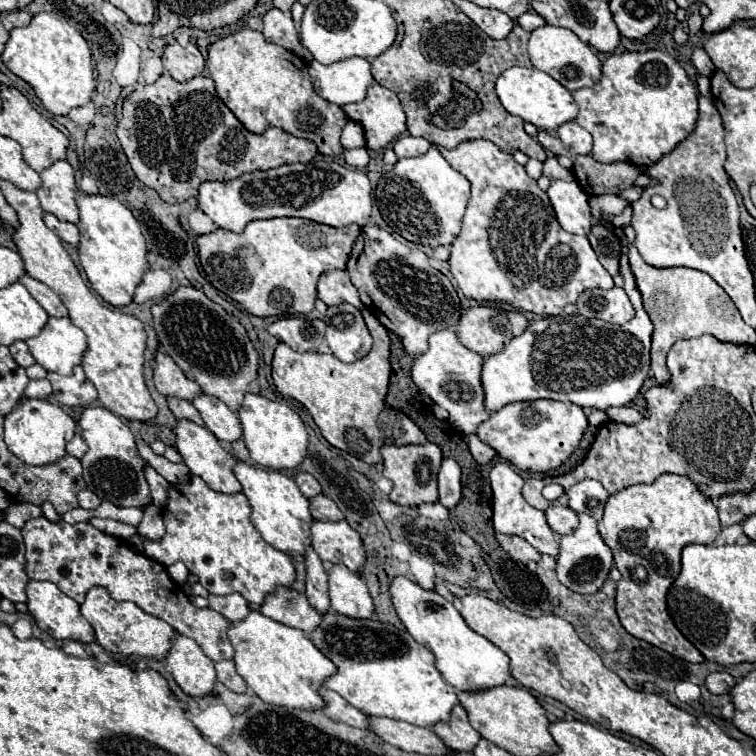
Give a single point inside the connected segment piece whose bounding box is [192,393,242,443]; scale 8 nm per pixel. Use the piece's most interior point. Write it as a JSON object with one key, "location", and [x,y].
{"location":[224,424]}

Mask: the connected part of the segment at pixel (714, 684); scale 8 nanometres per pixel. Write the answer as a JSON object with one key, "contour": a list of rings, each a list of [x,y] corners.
{"contour":[[[710,673],[706,677],[706,687],[714,695],[724,695],[734,687],[734,677],[730,673]]]}

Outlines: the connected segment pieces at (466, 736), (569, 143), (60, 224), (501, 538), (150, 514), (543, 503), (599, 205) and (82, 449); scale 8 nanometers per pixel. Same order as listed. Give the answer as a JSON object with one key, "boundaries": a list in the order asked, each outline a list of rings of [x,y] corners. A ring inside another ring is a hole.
{"boundaries":[[[[456,705],[452,709],[450,721],[438,723],[432,729],[452,751],[472,751],[480,741],[480,733],[470,725],[466,709],[462,705]]],[[[568,121],[558,127],[558,139],[574,155],[588,155],[592,151],[592,135],[574,121]]],[[[46,213],[44,215],[44,223],[50,231],[54,231],[62,241],[70,243],[70,245],[78,245],[80,243],[80,233],[78,233],[78,227],[74,223],[66,223],[66,221],[60,221],[56,219],[54,215]]],[[[498,533],[496,539],[498,539],[498,543],[502,545],[502,549],[504,549],[514,561],[524,563],[524,565],[526,565],[528,561],[540,561],[540,553],[538,553],[526,539],[522,539],[522,537],[518,537],[518,535],[502,535],[502,533]]],[[[148,505],[144,509],[144,517],[138,525],[138,533],[142,537],[148,537],[150,541],[160,541],[164,537],[164,521],[162,521],[162,511],[154,505]]],[[[544,477],[544,479],[528,479],[526,481],[526,485],[524,485],[524,499],[532,505],[532,507],[536,507],[536,509],[548,509],[552,503],[550,501],[546,501],[546,499],[542,499],[542,487],[544,485],[548,485],[548,477]]],[[[600,195],[600,197],[590,197],[592,215],[594,215],[596,219],[600,219],[600,213],[620,215],[628,205],[630,205],[630,201],[622,199],[620,195]]],[[[76,433],[76,435],[74,435],[74,439],[66,445],[66,451],[68,451],[70,455],[74,455],[74,457],[78,457],[78,459],[80,459],[80,457],[88,451],[88,445],[86,445],[86,441],[82,439],[82,435],[80,435],[80,433]]]]}

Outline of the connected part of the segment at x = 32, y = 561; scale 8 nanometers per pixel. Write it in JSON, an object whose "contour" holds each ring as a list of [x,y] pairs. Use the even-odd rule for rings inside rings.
{"contour":[[[46,517],[30,519],[22,527],[22,535],[26,543],[26,571],[30,579],[52,581],[60,591],[78,603],[84,601],[84,595],[92,587],[100,585],[108,589],[114,599],[132,601],[146,613],[170,623],[180,635],[194,639],[212,661],[234,657],[234,647],[226,635],[230,621],[210,607],[206,607],[206,611],[196,609],[184,589],[168,577],[164,565],[142,553],[136,553],[126,541],[110,537],[90,523],[50,523]]]}

